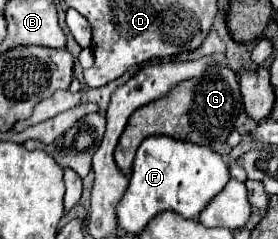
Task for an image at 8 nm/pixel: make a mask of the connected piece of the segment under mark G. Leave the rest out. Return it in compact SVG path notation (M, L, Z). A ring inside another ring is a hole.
M211 66L211 70L203 74L203 80L201 78L183 80L179 82L179 86L169 90L167 96L157 98L155 102L149 102L147 106L141 106L139 110L135 110L135 114L131 116L131 122L127 122L117 142L115 162L125 174L129 174L139 144L143 142L143 138L155 136L155 134L163 134L163 136L171 136L171 138L179 138L195 144L225 142L233 130L233 124L239 116L241 106L243 102L241 102L241 92L239 92L239 82L235 72L229 66Z

